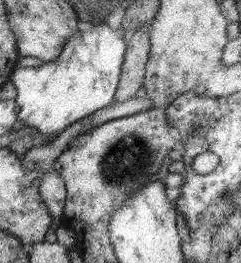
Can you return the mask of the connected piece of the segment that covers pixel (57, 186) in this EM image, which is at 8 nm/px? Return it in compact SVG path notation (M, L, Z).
M54 168L42 175L40 195L51 215L51 228L45 234L44 241L53 243L57 241L56 229L60 227L64 218L66 205L66 185L61 175Z

